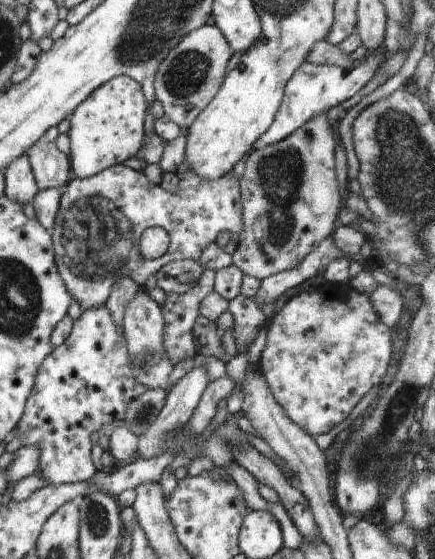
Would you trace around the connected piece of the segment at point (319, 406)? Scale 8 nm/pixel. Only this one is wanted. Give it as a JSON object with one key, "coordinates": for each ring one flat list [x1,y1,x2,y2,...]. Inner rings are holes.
{"coordinates":[[327,283,317,288,311,288,311,292,301,292,289,299,284,306,274,314,274,317,270,320,269,330,266,337,265,349,260,356,260,373,264,376,273,396,277,403,279,403,283,410,287,413,287,416,296,424,299,428,302,428,307,434,310,434,313,438,317,438,319,434,327,433,335,426,339,426,355,405,373,388,373,386,379,385,383,377,387,372,388,362,391,360,391,332,388,326,383,324,383,321,376,314,375,308,372,307,371,295,361,294,355,290,338,286,328,285]]}

